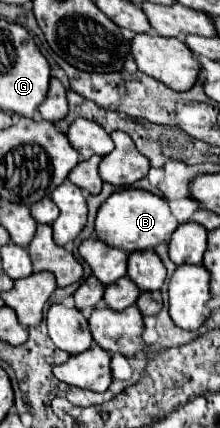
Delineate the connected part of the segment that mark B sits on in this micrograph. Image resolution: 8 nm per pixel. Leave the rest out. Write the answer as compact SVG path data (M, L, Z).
M126 188L114 192L96 214L96 238L108 246L120 248L124 252L148 250L160 242L168 242L170 234L178 228L178 220L172 216L170 206L164 198L136 188Z

